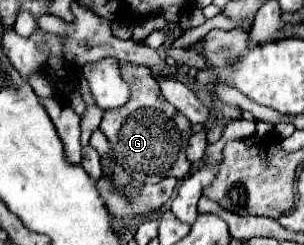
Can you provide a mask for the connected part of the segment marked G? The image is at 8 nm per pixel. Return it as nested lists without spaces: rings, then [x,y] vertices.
[[[125,64],[121,70],[125,80],[129,80],[131,98],[123,108],[107,110],[99,126],[115,152],[117,164],[141,184],[157,184],[163,178],[187,178],[191,172],[191,162],[187,160],[185,148],[193,134],[191,122],[179,112],[175,112],[173,118],[173,108],[163,100],[157,78],[149,68]]]

